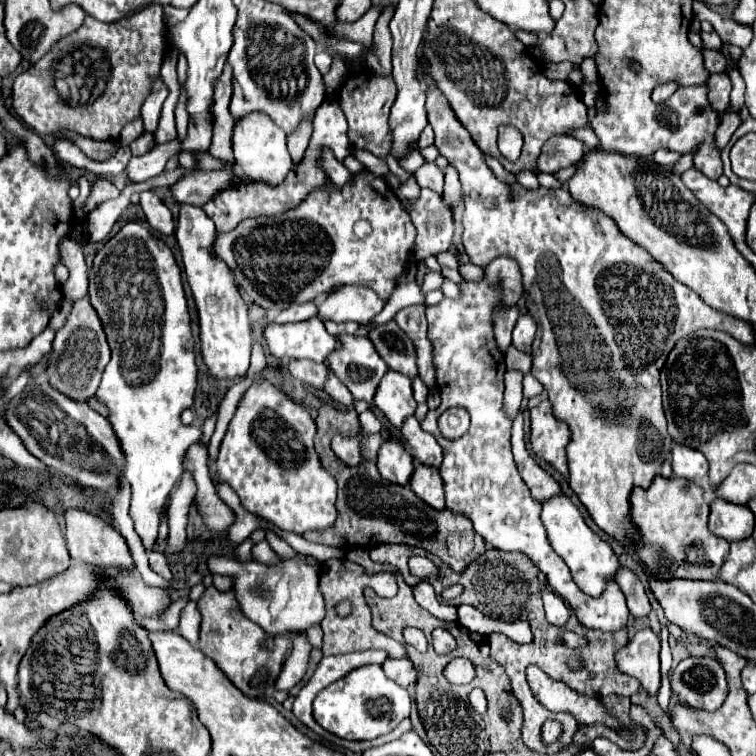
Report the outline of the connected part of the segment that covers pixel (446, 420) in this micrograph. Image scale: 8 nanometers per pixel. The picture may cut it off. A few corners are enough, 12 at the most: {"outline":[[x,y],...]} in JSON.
{"outline":[[461,407],[439,417],[439,431],[459,439],[469,429],[469,413]]}

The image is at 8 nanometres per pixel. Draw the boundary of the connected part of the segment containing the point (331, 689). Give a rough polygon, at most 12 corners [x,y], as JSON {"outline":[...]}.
{"outline":[[381,665],[321,689],[315,721],[343,739],[375,739],[411,711]]}

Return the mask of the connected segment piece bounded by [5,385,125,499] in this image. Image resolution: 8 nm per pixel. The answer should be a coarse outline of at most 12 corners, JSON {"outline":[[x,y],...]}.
{"outline":[[51,385],[5,419],[49,469],[115,499],[125,453],[111,423]]}

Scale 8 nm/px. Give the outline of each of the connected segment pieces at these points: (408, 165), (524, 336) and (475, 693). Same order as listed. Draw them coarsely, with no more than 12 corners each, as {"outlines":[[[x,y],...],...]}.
{"outlines":[[[419,151],[402,157],[399,165],[415,173],[425,159]],[[521,315],[513,329],[513,345],[531,351],[535,321]],[[481,689],[469,693],[475,711],[487,711],[487,697]]]}

